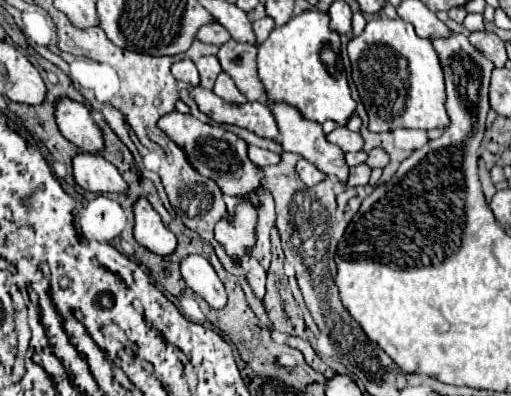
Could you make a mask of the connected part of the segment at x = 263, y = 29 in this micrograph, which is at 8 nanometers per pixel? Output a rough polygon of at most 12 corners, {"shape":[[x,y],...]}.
{"shape":[[270,17],[254,21],[256,45],[264,43],[276,25]]}

